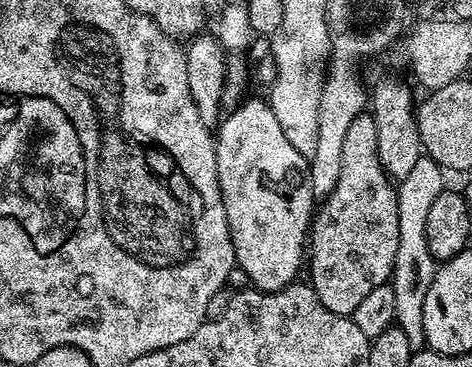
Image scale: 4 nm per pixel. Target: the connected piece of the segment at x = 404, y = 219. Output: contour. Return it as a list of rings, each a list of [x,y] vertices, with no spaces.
[[[422,158],[415,162],[411,174],[407,174],[407,178],[403,178],[396,185],[399,206],[399,254],[395,254],[395,266],[391,277],[395,294],[395,324],[403,330],[403,334],[407,334],[407,342],[414,350],[426,347],[423,334],[423,302],[439,267],[431,250],[427,250],[427,214],[434,205],[435,198],[439,198],[439,194],[446,191],[444,175],[446,176],[446,173],[440,164]]]

